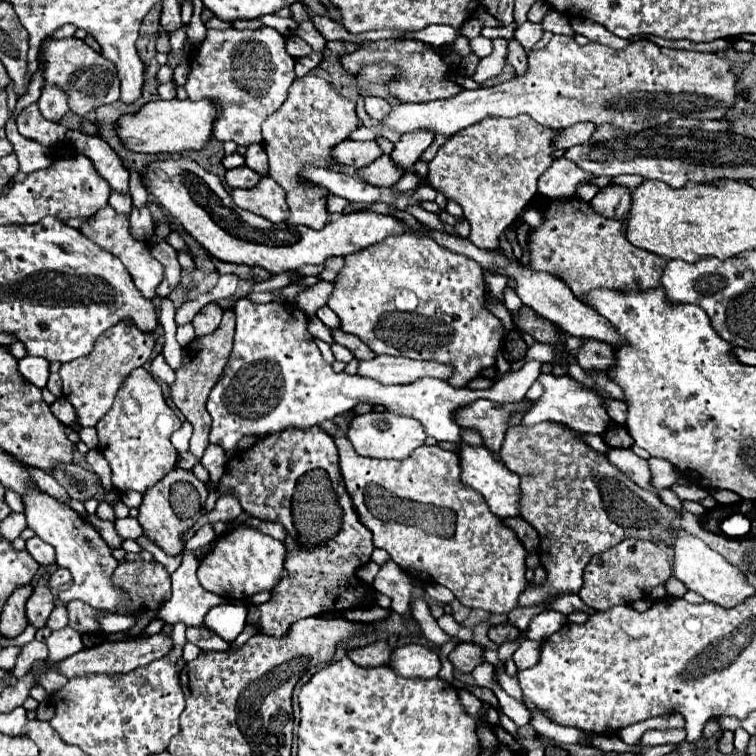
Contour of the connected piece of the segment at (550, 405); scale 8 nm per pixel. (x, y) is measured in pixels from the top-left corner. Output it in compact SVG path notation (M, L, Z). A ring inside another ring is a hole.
M541 375L539 381L543 383L543 395L537 399L537 405L533 405L525 417L523 417L523 425L535 425L541 421L557 421L567 425L569 429L581 433L581 435L603 435L611 425L611 417L607 415L605 409L605 401L601 399L601 395L597 395L591 387L581 385L579 381L575 381L571 375Z

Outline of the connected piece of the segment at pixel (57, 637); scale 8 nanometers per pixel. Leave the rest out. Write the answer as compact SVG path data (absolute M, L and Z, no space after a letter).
M63 627L63 629L51 633L51 637L47 639L47 647L49 647L49 659L51 661L63 661L63 659L71 657L73 653L81 651L83 641L75 629Z

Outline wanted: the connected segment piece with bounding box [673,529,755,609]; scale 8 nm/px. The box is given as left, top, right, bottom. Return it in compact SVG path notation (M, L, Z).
M681 529L675 531L673 551L675 551L675 577L683 581L689 591L703 595L705 601L711 601L729 609L729 607L741 605L747 597L755 595L755 587L747 583L747 577L743 577L743 573L735 569L735 565L727 563L725 557L715 553L709 545L689 535L687 531L681 531Z

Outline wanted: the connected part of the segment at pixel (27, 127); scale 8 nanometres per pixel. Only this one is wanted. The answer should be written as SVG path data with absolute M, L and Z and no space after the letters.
M37 103L23 109L23 113L17 117L17 127L19 127L19 133L23 137L33 139L33 141L37 141L37 143L41 143L45 147L51 147L51 145L63 141L65 133L67 133L67 127L63 127L61 123L47 121L39 113Z

